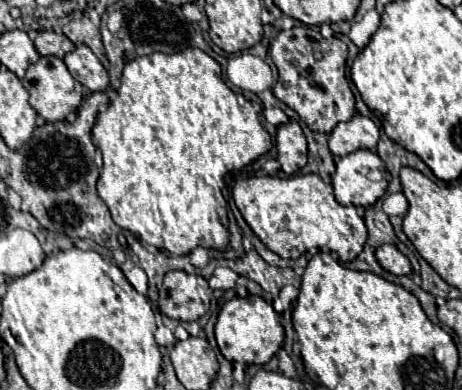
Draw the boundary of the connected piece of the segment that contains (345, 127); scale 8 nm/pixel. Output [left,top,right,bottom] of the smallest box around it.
[328,113,380,157]

